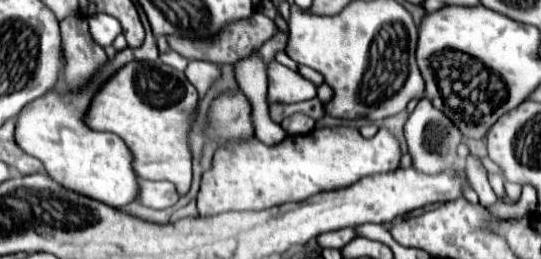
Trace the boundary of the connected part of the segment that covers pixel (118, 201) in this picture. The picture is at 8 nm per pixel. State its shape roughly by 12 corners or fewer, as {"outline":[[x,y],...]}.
{"outline":[[50,90],[18,114],[16,142],[62,186],[112,208],[140,194],[134,154]]}

